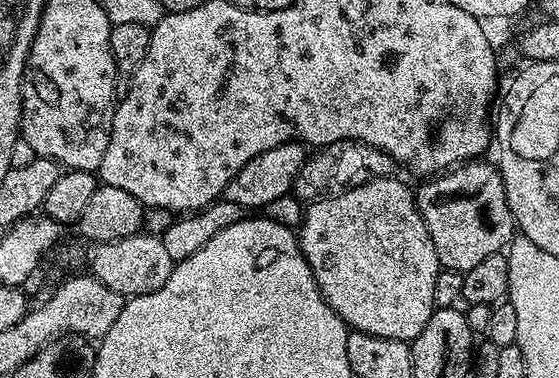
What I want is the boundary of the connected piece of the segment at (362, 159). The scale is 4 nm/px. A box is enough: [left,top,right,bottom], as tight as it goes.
[293,140,396,202]

